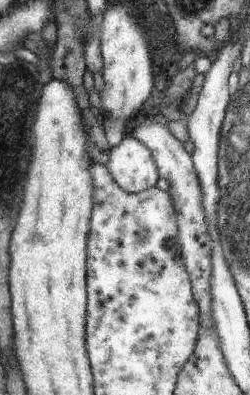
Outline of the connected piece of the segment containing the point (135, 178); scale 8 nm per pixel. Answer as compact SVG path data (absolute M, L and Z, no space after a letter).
M129 134L111 148L107 168L112 179L128 193L143 192L159 180L150 150Z

